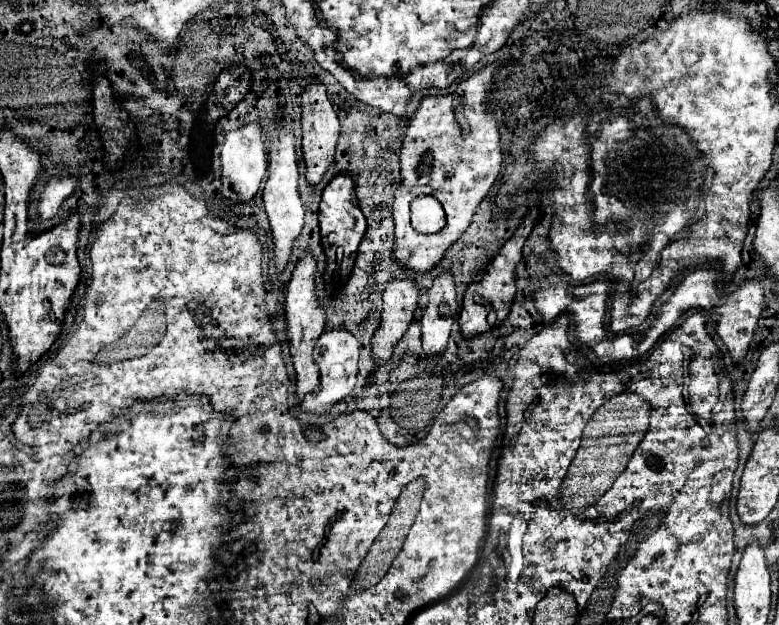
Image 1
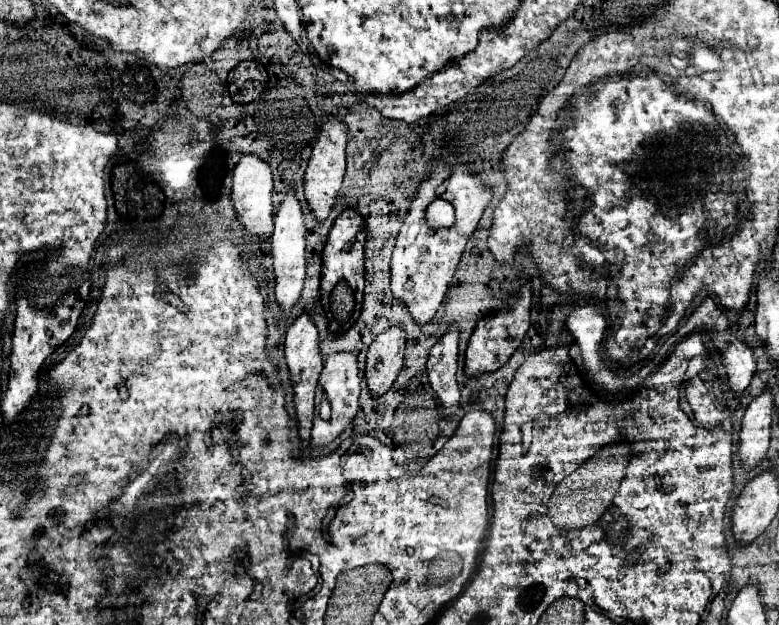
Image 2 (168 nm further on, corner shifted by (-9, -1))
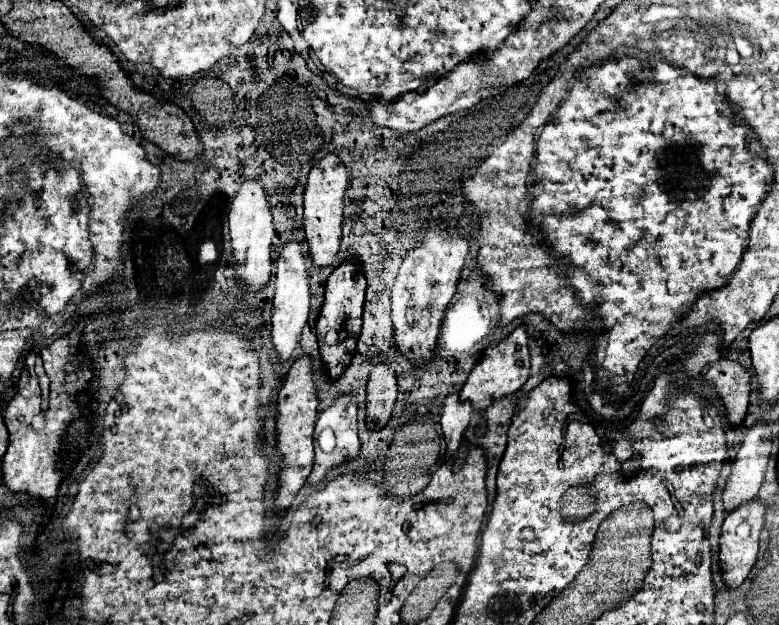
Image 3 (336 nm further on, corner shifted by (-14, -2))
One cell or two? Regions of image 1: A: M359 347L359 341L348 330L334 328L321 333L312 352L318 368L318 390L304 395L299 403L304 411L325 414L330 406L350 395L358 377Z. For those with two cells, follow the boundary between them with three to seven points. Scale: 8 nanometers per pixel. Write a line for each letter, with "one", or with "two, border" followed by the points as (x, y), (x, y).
A: one

